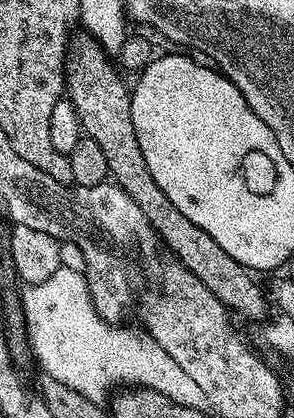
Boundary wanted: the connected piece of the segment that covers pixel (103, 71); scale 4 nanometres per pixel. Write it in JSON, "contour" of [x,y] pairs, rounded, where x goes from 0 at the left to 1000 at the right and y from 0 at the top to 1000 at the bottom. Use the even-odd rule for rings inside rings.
{"contour":[[[245,84],[228,110],[221,230],[255,256],[279,323],[316,330],[316,340],[330,340],[330,352],[357,366],[367,423],[398,447],[425,455],[452,483],[466,483],[480,512],[493,512],[493,522],[507,522],[527,543],[531,567],[551,581],[558,574],[571,598],[595,610],[585,615],[670,656],[670,665],[684,665],[684,675],[697,675],[697,684],[711,684],[711,694],[724,694],[735,713],[772,734],[776,749],[816,746],[840,766],[874,763],[912,727],[898,691],[891,699],[867,672],[878,667],[850,641],[806,627],[806,617],[779,617],[779,608],[765,608],[765,598],[752,598],[752,589],[724,579],[724,569],[711,569],[711,560],[697,560],[670,531],[643,531],[643,522],[629,522],[629,512],[616,512],[616,502],[602,502],[602,493],[561,474],[548,445],[520,435],[520,416],[507,416],[493,368],[480,368],[480,349],[466,340],[466,311],[452,311],[446,211],[405,184],[408,165],[320,89],[272,84]]]}

